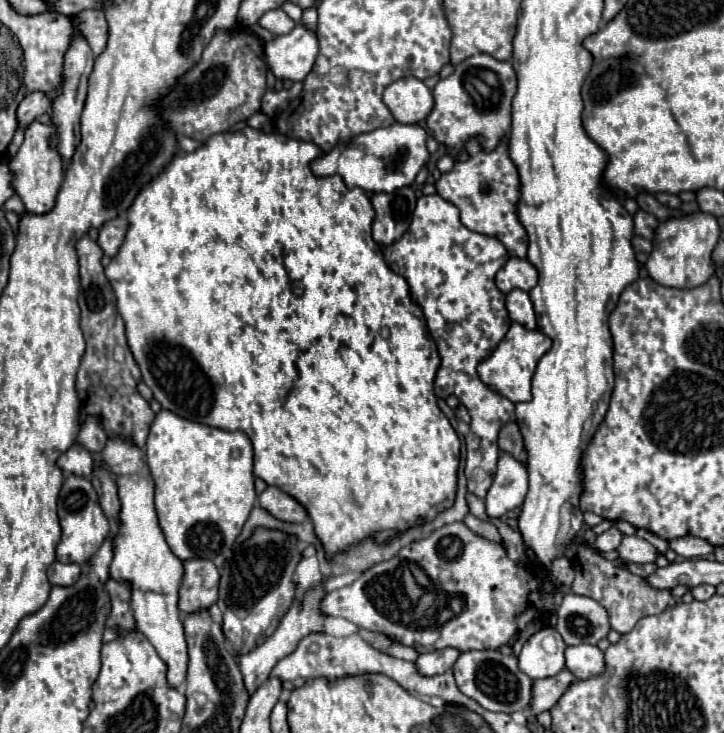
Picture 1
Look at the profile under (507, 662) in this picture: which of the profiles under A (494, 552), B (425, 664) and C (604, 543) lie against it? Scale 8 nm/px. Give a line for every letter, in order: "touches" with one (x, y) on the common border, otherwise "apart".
A: touches (481, 649)
B: touches (456, 660)
C: apart

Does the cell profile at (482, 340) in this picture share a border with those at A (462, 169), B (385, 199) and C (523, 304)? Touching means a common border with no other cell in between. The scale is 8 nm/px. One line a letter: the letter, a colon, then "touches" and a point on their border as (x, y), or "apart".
A: touches (470, 228)
B: touches (406, 229)
C: touches (508, 314)

